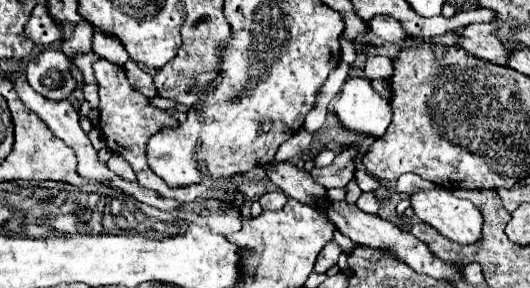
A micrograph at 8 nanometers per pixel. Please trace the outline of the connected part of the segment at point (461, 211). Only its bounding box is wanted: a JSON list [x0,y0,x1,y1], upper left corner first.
[412,187,482,245]

